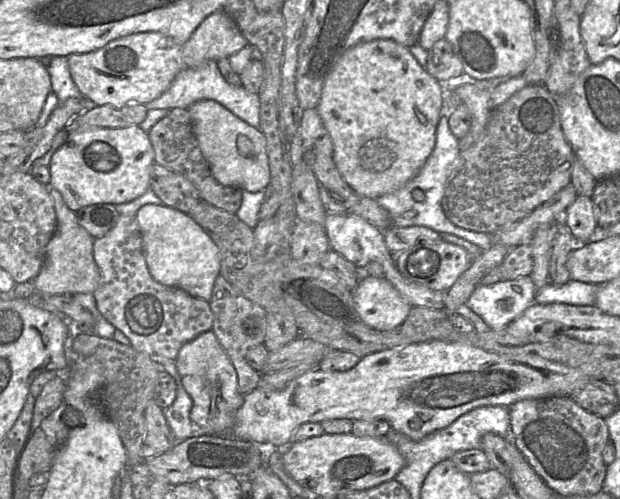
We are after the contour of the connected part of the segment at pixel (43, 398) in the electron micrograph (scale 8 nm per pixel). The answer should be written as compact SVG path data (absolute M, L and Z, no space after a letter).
M56 376L44 385L35 401L30 436L42 421L63 403L65 387L66 381L63 381L60 376Z

